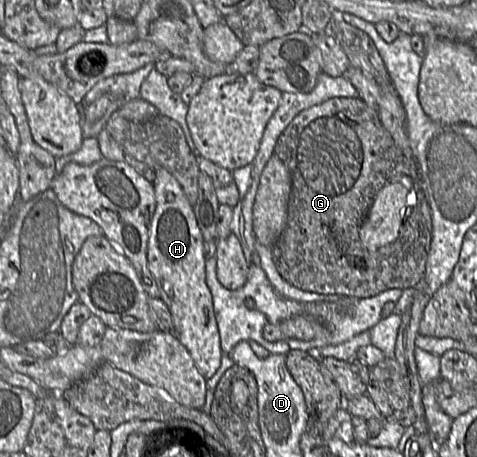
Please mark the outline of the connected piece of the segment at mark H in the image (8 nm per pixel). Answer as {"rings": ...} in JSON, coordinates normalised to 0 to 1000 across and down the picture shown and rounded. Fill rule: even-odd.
{"rings":[[[344,368],[325,370],[319,400],[327,457],[317,479],[308,540],[310,589],[321,602],[338,656],[363,702],[363,731],[400,777],[417,816],[438,832],[465,786],[461,735],[447,656],[432,621],[428,523],[405,453],[373,396]]]}

